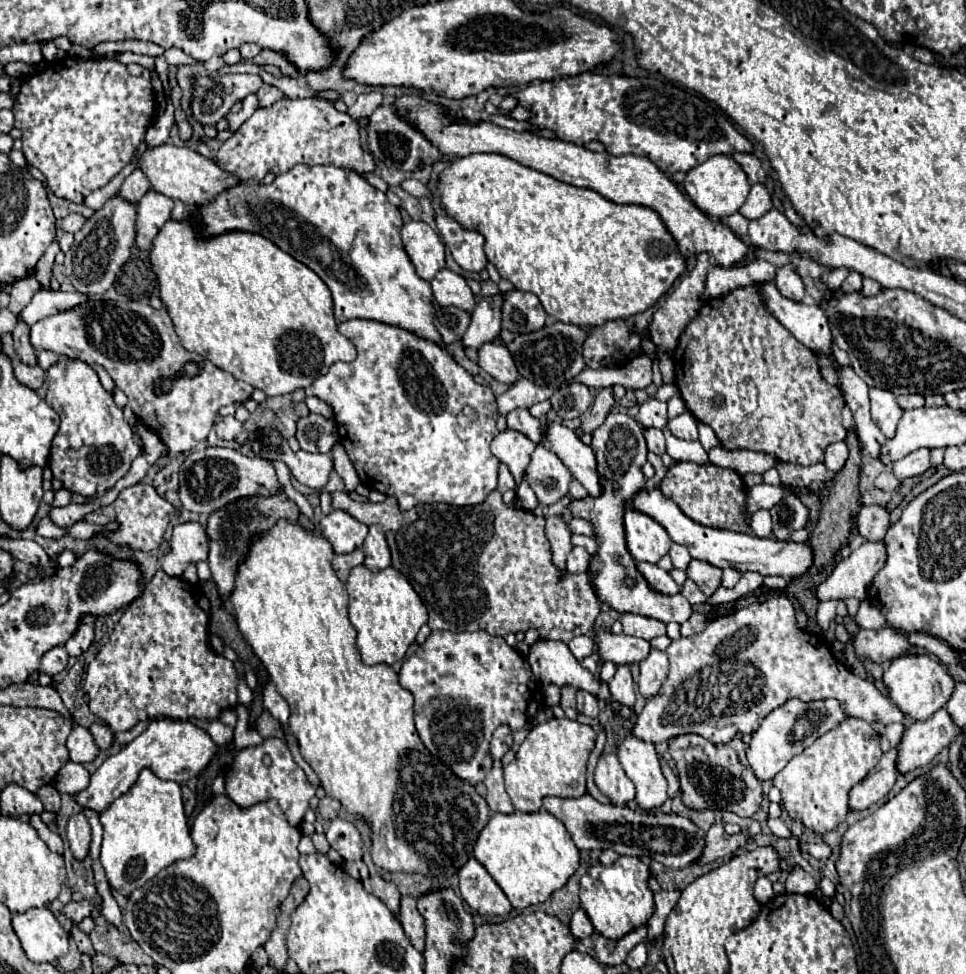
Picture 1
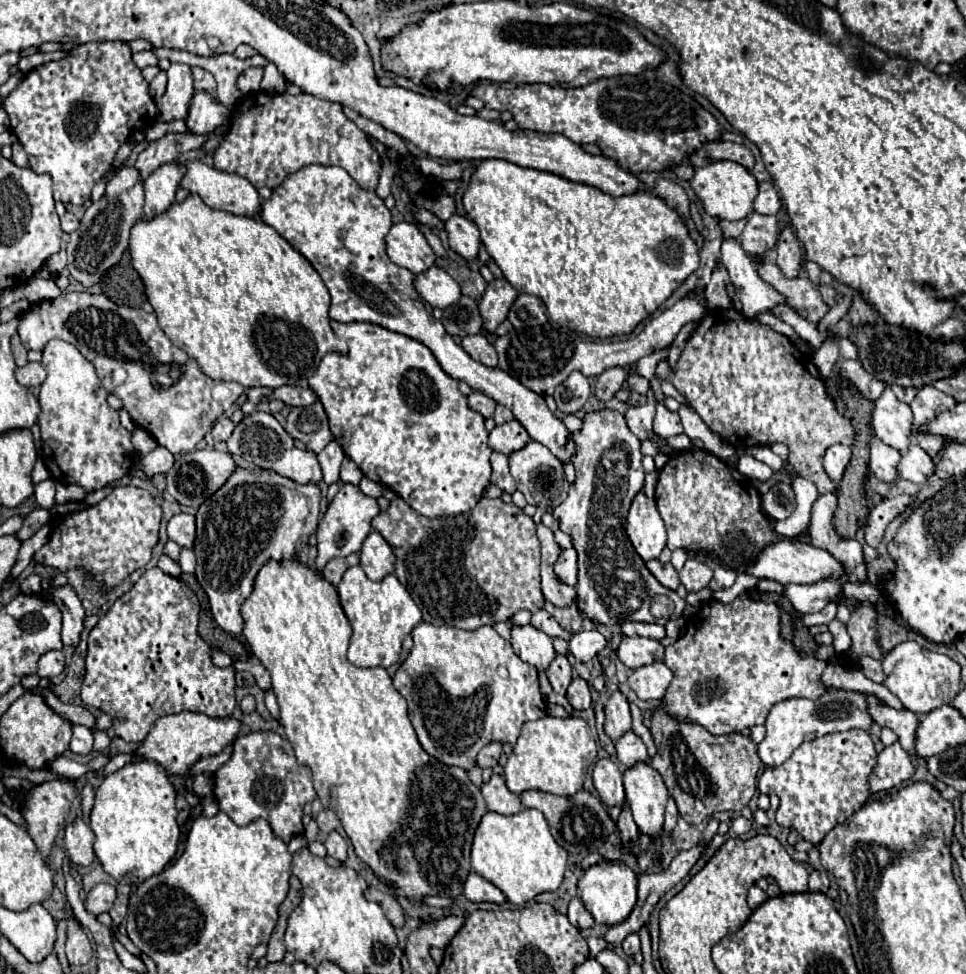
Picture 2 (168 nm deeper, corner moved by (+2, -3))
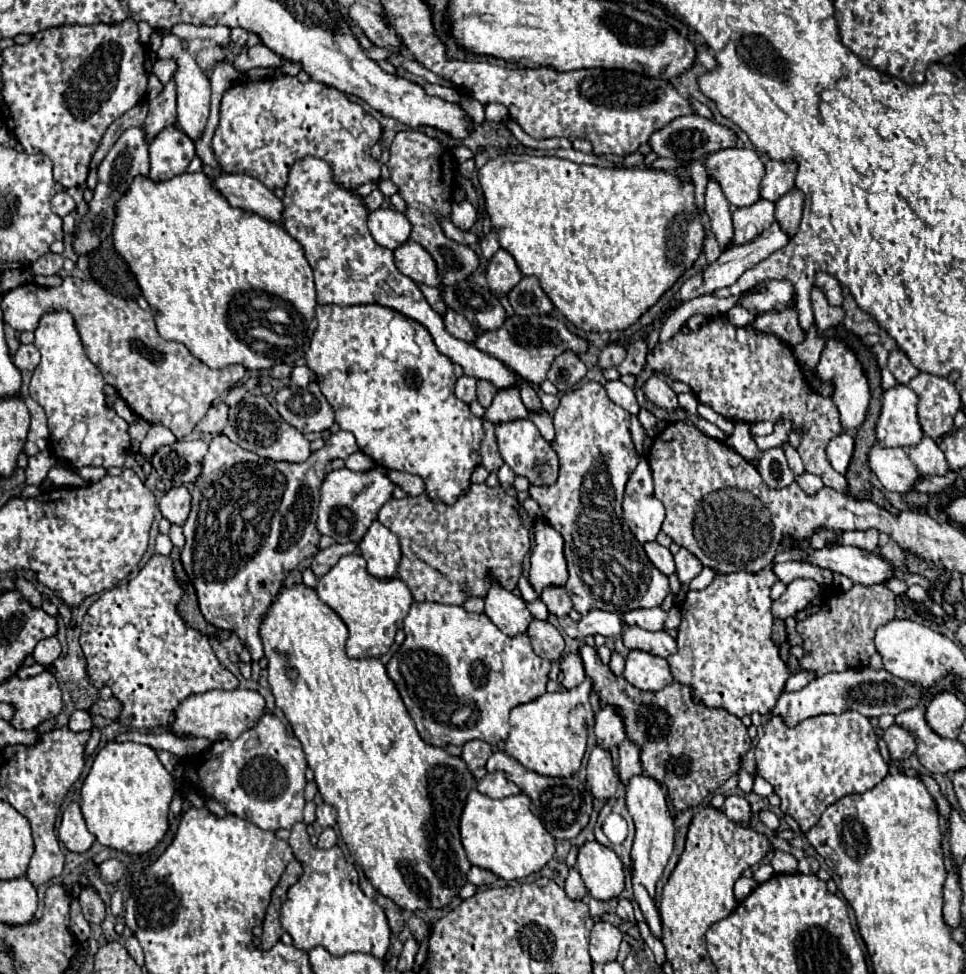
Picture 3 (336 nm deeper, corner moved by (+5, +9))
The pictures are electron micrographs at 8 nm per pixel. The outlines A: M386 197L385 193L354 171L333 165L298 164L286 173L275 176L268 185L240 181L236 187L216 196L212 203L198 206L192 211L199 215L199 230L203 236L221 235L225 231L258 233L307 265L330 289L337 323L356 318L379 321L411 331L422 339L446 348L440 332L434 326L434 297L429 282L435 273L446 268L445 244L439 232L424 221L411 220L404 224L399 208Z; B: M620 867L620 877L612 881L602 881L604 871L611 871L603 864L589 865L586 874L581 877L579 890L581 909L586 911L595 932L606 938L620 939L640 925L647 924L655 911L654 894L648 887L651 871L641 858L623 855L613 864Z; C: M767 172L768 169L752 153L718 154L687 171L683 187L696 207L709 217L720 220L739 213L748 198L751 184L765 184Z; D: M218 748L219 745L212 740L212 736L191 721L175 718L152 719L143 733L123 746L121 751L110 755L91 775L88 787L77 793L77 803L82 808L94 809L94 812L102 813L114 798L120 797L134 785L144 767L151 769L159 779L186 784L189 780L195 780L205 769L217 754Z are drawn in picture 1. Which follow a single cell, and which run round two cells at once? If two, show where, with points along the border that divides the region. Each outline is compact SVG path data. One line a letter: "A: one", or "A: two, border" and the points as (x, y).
A: two, border (403, 223), (399, 230), (401, 247), (415, 272), (428, 282)
B: one
C: two, border (731, 154), (742, 169), (751, 183)
D: one

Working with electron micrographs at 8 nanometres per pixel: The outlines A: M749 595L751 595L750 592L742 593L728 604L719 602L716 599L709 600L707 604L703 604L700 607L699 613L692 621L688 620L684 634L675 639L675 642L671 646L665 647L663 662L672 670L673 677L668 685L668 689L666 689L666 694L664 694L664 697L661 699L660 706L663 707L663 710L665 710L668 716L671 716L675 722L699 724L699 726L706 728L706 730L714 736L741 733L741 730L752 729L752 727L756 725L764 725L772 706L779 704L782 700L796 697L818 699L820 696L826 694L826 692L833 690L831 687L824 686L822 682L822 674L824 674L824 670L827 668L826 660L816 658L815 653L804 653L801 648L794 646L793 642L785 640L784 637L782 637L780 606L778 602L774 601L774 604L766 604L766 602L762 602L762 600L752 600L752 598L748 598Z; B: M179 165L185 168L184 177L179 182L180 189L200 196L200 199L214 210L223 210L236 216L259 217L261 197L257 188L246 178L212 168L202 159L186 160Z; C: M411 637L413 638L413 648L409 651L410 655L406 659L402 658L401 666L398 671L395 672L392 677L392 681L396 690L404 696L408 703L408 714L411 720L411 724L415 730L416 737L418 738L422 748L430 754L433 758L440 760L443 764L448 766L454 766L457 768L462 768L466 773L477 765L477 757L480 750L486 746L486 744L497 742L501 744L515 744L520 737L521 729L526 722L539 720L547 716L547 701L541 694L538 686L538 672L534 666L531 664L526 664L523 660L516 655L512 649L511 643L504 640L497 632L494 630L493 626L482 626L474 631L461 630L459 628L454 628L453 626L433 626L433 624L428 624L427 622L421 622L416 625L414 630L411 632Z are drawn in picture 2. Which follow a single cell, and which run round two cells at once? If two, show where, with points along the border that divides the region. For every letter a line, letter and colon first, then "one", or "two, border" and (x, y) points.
A: one
B: one
C: one

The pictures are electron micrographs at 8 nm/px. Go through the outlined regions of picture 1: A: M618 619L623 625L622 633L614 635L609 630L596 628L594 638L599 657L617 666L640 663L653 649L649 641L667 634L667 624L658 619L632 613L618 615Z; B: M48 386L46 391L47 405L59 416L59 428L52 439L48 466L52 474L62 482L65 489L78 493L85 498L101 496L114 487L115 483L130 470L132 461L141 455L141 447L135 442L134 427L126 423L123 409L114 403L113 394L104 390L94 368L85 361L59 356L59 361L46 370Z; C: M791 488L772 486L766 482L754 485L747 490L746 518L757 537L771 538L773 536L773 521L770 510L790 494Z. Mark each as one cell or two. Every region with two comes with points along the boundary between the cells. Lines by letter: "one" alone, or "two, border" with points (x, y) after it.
A: two, border (622, 632), (639, 636), (648, 642)
B: one
C: two, border (769, 510), (767, 508), (758, 508), (749, 517), (749, 521)

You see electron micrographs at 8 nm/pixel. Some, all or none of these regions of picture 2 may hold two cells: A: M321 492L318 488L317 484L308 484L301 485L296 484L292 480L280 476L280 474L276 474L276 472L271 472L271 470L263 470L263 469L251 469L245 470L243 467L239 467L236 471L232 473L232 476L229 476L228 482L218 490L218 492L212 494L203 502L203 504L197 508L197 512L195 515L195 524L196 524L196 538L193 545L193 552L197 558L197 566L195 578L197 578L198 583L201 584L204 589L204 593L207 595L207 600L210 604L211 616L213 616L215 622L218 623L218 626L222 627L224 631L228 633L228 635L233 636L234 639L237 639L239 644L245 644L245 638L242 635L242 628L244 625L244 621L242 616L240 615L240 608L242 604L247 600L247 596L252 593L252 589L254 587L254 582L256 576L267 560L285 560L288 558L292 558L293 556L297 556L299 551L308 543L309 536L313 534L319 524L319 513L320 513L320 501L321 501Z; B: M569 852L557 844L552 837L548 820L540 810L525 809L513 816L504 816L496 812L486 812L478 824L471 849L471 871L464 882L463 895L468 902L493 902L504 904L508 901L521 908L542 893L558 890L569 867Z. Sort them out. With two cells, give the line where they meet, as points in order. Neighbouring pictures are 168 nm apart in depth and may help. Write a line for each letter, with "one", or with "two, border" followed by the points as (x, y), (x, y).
A: one
B: two, border (471, 871), (475, 871), (488, 879), (507, 900)

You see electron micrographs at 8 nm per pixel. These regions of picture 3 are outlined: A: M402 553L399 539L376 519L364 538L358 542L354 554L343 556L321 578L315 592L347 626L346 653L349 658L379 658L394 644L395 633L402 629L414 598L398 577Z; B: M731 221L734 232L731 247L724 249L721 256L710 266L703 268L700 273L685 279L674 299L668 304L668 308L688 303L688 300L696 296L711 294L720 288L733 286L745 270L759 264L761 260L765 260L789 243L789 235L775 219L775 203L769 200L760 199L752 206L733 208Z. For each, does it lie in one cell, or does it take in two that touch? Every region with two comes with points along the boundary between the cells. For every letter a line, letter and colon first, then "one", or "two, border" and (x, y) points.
A: two, border (357, 550), (365, 561), (365, 568), (374, 577), (378, 579), (397, 577)
B: two, border (776, 221), (773, 221), (751, 241), (731, 247)

